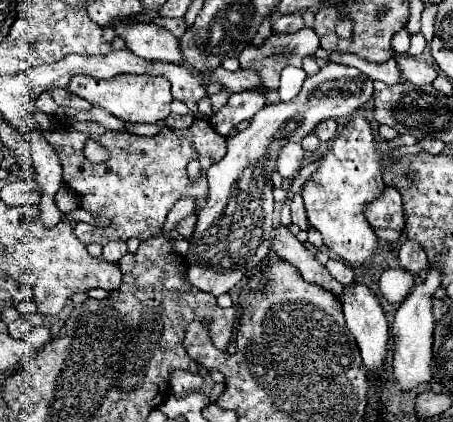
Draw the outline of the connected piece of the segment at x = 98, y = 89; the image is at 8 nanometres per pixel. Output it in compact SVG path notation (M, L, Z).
M119 74L109 80L97 80L91 76L75 76L69 82L69 92L75 96L91 102L93 106L99 106L119 120L125 122L149 122L157 124L165 120L171 114L171 86L165 78L155 78L155 76L135 76L135 74Z

